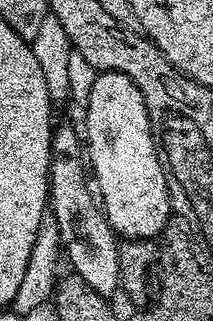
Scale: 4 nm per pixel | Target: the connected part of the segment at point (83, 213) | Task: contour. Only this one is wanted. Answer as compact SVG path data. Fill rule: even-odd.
M66 123L59 126L52 132L51 137L51 165L48 177L48 204L51 216L58 227L60 246L62 247L66 262L67 259L73 267L72 272L82 278L87 286L93 287L102 297L110 298L115 295L120 288L119 283L119 241L111 225L106 221L106 214L100 209L95 200L94 192L89 191L89 177L84 161L83 145L72 124Z

